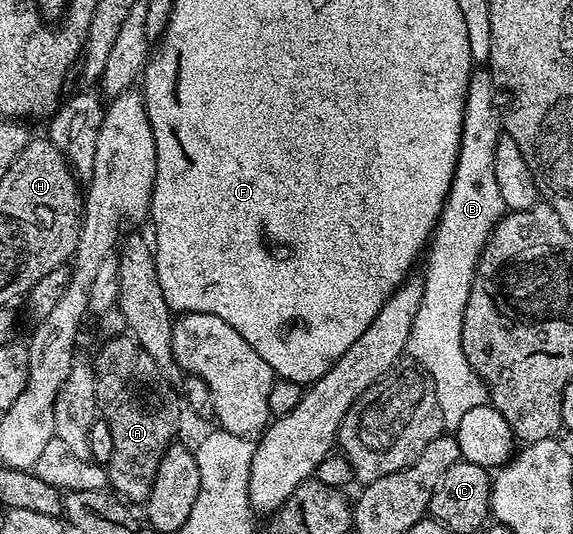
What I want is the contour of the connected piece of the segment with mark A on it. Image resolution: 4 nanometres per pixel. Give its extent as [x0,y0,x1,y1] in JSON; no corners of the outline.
[93,334,181,504]

